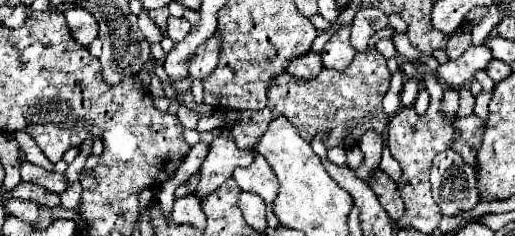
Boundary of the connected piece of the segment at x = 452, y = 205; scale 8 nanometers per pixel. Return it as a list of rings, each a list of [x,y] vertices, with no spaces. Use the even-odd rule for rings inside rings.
[[[451,149],[439,153],[433,161],[431,191],[447,217],[471,211],[479,203],[475,171]]]

